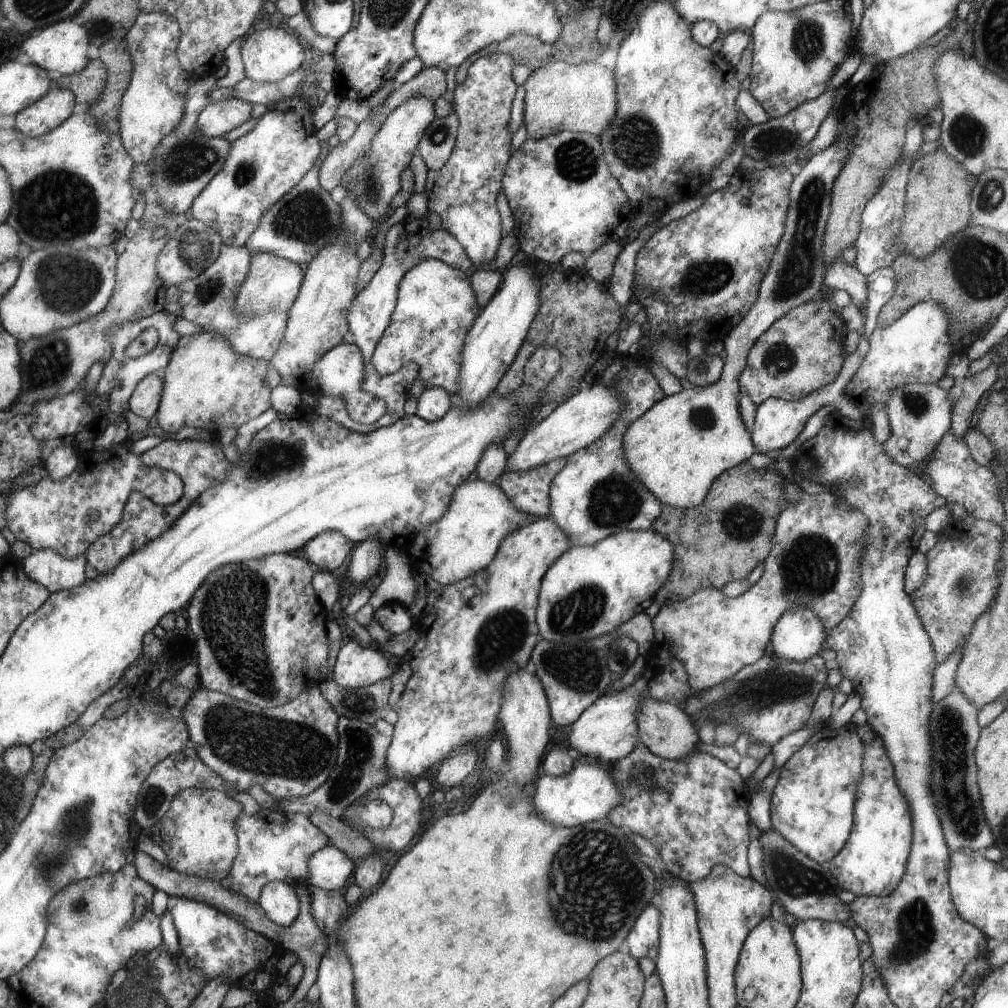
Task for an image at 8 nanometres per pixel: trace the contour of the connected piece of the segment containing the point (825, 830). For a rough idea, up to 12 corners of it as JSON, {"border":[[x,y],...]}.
{"border":[[827,724],[781,766],[772,826],[817,863],[850,836],[866,733]]}

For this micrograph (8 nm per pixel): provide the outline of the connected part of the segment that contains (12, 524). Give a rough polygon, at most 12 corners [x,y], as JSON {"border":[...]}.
{"border":[[126,446],[16,489],[7,517],[33,551],[85,556],[132,492],[162,506],[181,476]]}

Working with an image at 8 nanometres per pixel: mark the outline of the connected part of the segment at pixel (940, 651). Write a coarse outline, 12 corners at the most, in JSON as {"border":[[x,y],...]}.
{"border":[[966,515],[909,594],[937,664],[963,648],[1001,583],[1005,530]]}

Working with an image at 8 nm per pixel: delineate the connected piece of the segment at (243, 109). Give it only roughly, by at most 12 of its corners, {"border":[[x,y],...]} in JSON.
{"border":[[242,99],[211,102],[198,112],[198,134],[222,139],[252,119]]}

